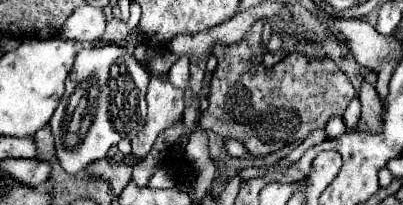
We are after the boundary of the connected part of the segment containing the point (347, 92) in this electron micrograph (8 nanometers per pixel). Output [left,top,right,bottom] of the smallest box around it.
[200,21,354,155]

